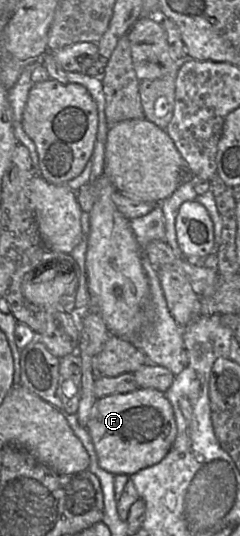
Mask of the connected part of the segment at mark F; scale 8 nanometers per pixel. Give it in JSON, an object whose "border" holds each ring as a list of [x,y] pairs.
{"border":[[[138,388],[97,399],[89,417],[88,431],[98,465],[113,475],[128,475],[159,463],[170,451],[177,435],[171,403],[156,389]]]}

